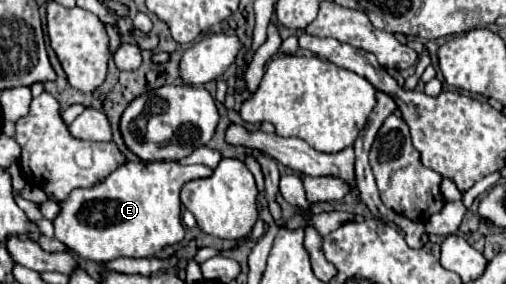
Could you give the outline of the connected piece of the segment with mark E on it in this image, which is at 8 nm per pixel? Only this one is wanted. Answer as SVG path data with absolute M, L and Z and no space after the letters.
M135 161L125 163L93 189L73 189L69 197L61 203L61 213L55 217L55 237L75 255L85 261L111 261L117 257L153 257L167 245L175 245L183 239L185 229L181 223L181 185L189 179L209 177L211 169L205 165L181 165L175 161Z

